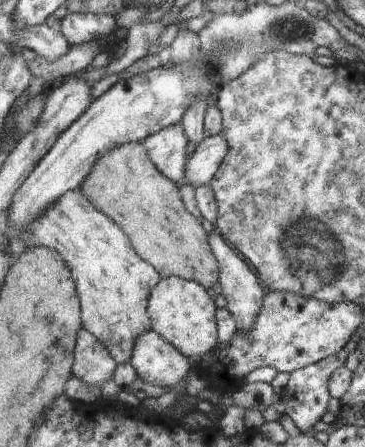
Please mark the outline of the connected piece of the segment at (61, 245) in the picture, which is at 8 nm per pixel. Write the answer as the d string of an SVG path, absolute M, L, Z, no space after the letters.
M80 188L70 190L51 203L28 227L23 240L28 248L44 246L56 250L74 273L80 291L83 328L90 330L114 356L118 364L131 361L136 338L152 330L149 314L151 291L160 283L160 272L132 247L130 237L119 223L102 211Z

